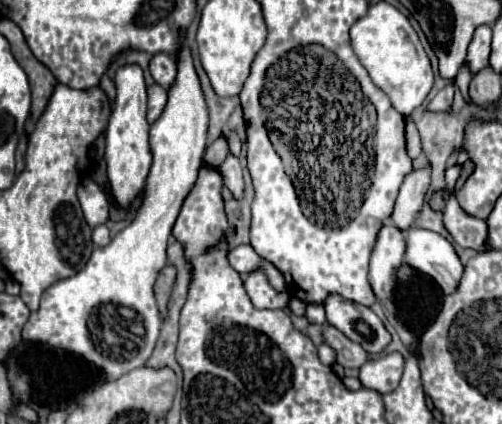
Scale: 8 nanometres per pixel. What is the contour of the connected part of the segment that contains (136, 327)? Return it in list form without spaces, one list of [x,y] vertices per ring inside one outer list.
[[[183,48],[177,58],[177,78],[169,90],[169,102],[165,106],[163,116],[151,126],[151,152],[153,166],[145,186],[145,200],[139,208],[135,220],[115,234],[115,238],[101,248],[95,248],[89,262],[75,276],[65,278],[49,286],[41,296],[41,306],[37,312],[31,312],[31,318],[23,326],[23,340],[43,342],[51,348],[69,350],[73,354],[83,356],[85,360],[99,366],[109,380],[115,380],[139,366],[151,356],[161,328],[161,316],[153,296],[153,284],[159,270],[167,264],[167,240],[171,236],[173,224],[179,216],[179,210],[191,192],[199,170],[203,168],[205,154],[205,138],[209,126],[209,110],[199,86],[199,78],[193,68],[193,60],[189,48]]]

